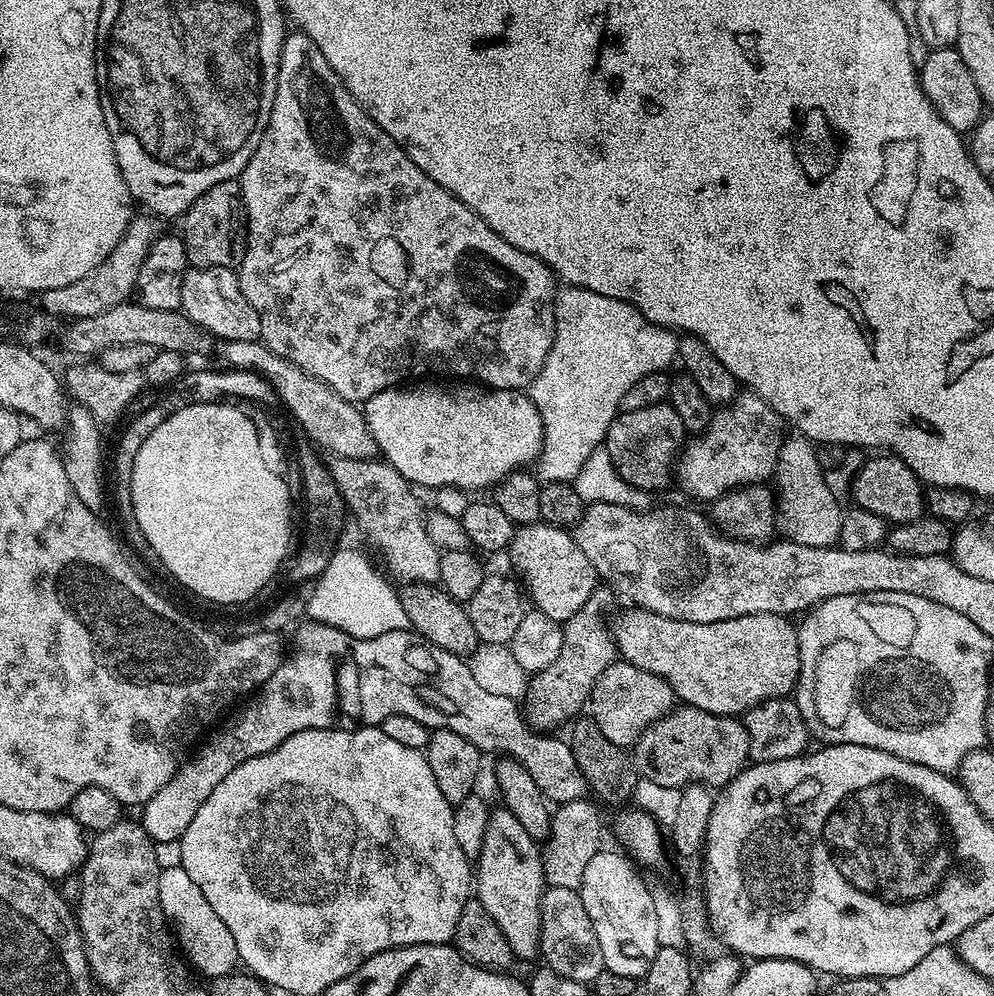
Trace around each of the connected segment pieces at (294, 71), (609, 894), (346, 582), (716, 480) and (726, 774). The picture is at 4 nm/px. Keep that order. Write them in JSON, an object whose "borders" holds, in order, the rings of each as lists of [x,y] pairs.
{"borders":[[[[292,30],[284,37],[284,45],[280,51],[276,93],[274,94],[274,102],[270,110],[270,122],[262,134],[262,142],[258,142],[258,150],[254,150],[250,162],[246,162],[243,172],[240,173],[238,183],[242,190],[244,209],[248,212],[244,257],[238,266],[238,275],[240,285],[242,286],[242,294],[246,294],[246,302],[250,302],[250,306],[254,306],[254,310],[258,310],[260,340],[270,350],[274,350],[274,354],[278,354],[290,361],[294,366],[298,366],[306,374],[310,374],[322,381],[326,386],[330,386],[334,390],[334,394],[338,394],[344,400],[349,400],[350,403],[360,406],[363,405],[364,401],[382,390],[403,385],[409,378],[431,377],[428,376],[431,372],[441,372],[444,375],[441,377],[444,378],[467,378],[469,381],[479,382],[489,389],[514,388],[524,390],[531,385],[537,374],[542,370],[542,366],[550,354],[552,343],[556,337],[556,293],[558,291],[558,280],[552,269],[545,266],[534,254],[510,246],[510,242],[506,242],[506,238],[494,234],[494,230],[490,230],[490,226],[486,226],[483,218],[478,214],[474,214],[474,210],[470,210],[470,206],[466,206],[457,196],[450,194],[442,186],[438,186],[438,182],[434,182],[434,178],[430,178],[418,166],[414,166],[414,162],[405,154],[404,147],[398,142],[394,142],[394,138],[390,138],[390,134],[386,134],[386,130],[382,130],[382,126],[374,123],[368,117],[368,113],[365,112],[364,108],[349,94],[346,86],[340,80],[340,75],[332,69],[330,62],[326,62],[322,50],[316,48],[316,43],[305,32]]],[[[602,848],[594,854],[582,874],[578,891],[598,937],[605,969],[622,978],[640,980],[651,970],[659,950],[658,914],[653,889],[648,888],[635,863],[620,852]]],[[[339,548],[333,551],[328,564],[323,565],[319,573],[320,581],[313,587],[307,602],[307,615],[317,624],[329,624],[354,638],[378,638],[382,634],[390,634],[394,630],[408,628],[408,615],[400,601],[400,593],[388,585],[389,577],[379,572],[356,548]]],[[[741,391],[731,404],[713,411],[707,431],[693,435],[685,443],[674,469],[675,479],[692,496],[711,502],[720,496],[733,492],[736,488],[745,488],[747,484],[764,484],[776,474],[779,450],[786,439],[785,421],[771,408],[763,398],[754,392]]],[[[687,706],[673,707],[667,716],[655,720],[638,738],[634,745],[634,758],[643,779],[655,782],[658,786],[683,789],[689,784],[707,784],[711,788],[720,788],[731,782],[750,761],[750,738],[744,728],[743,719],[735,716],[719,716],[706,710]]]]}

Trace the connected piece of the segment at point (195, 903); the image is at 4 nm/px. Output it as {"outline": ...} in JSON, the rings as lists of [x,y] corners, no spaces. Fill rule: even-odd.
{"outline":[[[184,868],[160,869],[158,898],[162,902],[164,916],[178,941],[179,951],[197,973],[200,971],[202,975],[208,976],[207,978],[215,978],[229,976],[231,972],[237,971],[240,955],[238,946],[234,946],[234,934],[230,934],[226,922],[218,918],[217,912],[202,895],[202,889],[190,879],[190,874],[186,874]]]}

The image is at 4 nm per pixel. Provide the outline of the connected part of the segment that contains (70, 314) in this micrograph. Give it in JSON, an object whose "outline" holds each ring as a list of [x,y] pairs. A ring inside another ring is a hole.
{"outline":[[[133,215],[126,234],[120,239],[118,246],[97,268],[90,270],[86,278],[78,278],[78,282],[70,282],[70,286],[58,286],[54,290],[39,293],[38,300],[49,317],[50,315],[65,316],[65,321],[68,322],[94,318],[94,314],[102,314],[102,310],[110,310],[114,306],[125,303],[135,293],[142,262],[146,262],[146,254],[150,246],[162,232],[161,221],[155,215],[143,215]]]}

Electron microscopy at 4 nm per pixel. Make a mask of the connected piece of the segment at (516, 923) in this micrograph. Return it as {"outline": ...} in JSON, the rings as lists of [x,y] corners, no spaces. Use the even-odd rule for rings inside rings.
{"outline":[[[507,810],[491,813],[486,826],[486,838],[478,859],[474,864],[474,896],[486,906],[486,910],[498,922],[498,930],[506,934],[510,942],[513,957],[540,956],[540,897],[542,895],[542,848],[533,841],[531,836],[525,836],[522,822],[514,818]]]}

